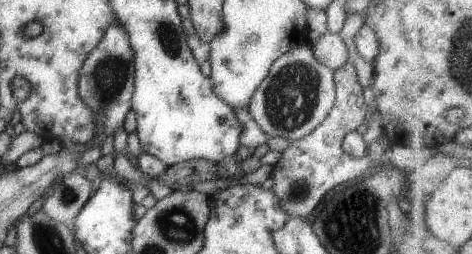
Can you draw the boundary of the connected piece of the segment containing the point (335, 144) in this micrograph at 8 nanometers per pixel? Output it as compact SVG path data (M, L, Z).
M345 61L333 72L334 102L329 113L319 125L315 126L315 129L291 141L289 147L281 152L281 157L271 168L270 177L273 178L273 186L270 190L275 193L279 207L287 213L289 218L304 219L329 189L337 185L342 188L359 179L367 168L373 168L368 156L354 158L341 149L345 134L355 130L355 127L364 121L363 115L365 115L366 107L361 95L364 89L359 85L355 67L351 61Z

